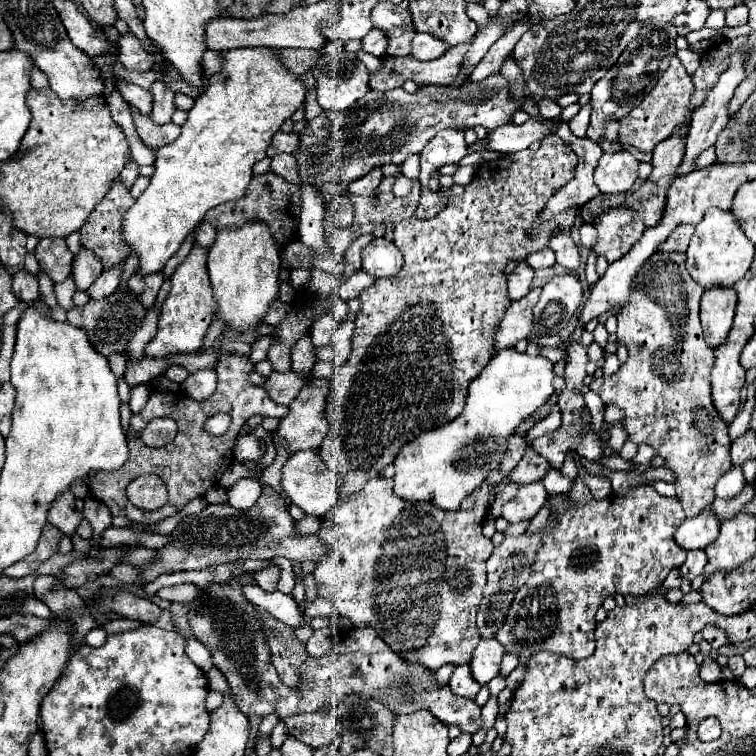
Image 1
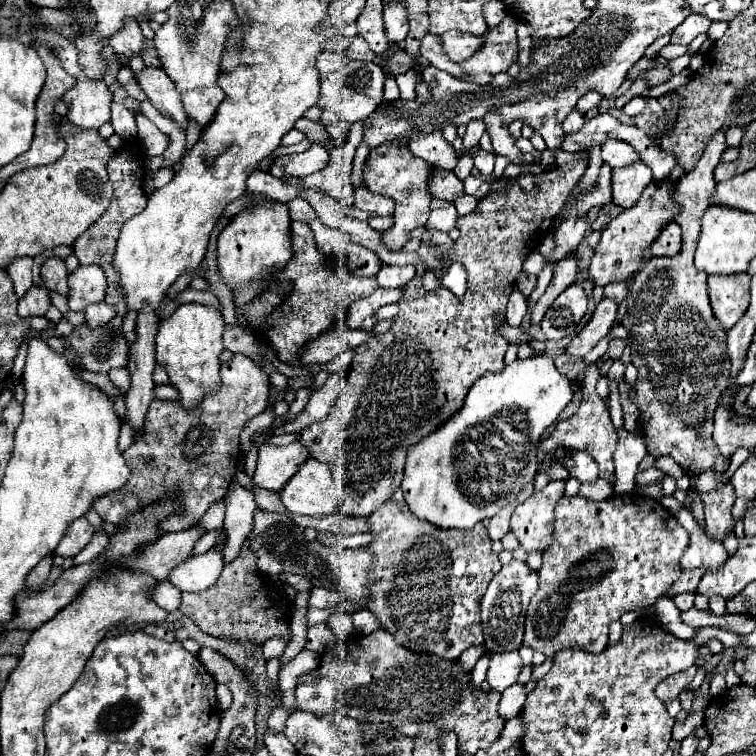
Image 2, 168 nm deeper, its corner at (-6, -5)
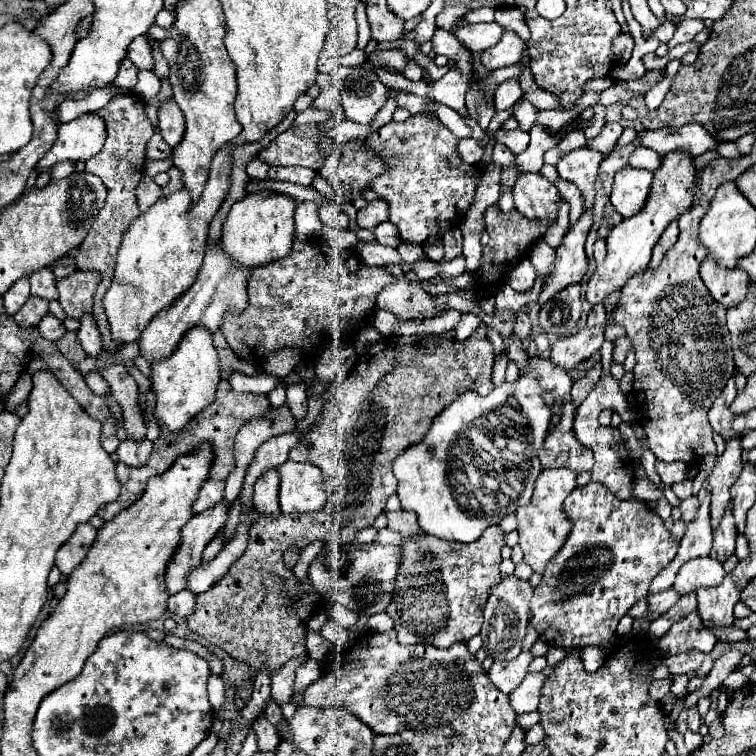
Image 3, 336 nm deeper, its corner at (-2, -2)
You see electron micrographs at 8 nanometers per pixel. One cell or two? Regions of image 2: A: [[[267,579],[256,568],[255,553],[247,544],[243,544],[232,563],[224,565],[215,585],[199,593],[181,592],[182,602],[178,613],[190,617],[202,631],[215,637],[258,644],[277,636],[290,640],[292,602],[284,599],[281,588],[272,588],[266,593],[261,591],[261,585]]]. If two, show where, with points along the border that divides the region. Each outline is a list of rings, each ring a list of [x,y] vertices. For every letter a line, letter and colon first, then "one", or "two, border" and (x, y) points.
A: one

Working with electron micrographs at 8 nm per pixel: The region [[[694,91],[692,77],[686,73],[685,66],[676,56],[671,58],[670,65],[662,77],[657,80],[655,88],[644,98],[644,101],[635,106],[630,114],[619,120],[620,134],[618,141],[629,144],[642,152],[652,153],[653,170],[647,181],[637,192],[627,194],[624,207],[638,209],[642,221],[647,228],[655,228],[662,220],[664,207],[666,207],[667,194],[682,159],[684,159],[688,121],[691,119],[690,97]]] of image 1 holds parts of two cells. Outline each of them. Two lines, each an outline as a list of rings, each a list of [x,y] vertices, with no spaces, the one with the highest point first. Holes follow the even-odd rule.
[[[676,56],[671,58],[670,65],[662,77],[657,80],[655,88],[644,98],[644,101],[635,106],[630,114],[619,120],[620,134],[618,141],[629,144],[642,152],[653,152],[654,147],[666,137],[674,133],[677,126],[688,124],[691,119],[690,97],[694,91],[692,77],[686,73],[685,66]]]
[[[686,124],[677,126],[674,129],[674,133],[671,133],[670,136],[666,137],[666,140],[660,141],[654,147],[654,151],[651,152],[653,154],[651,160],[653,170],[647,178],[646,183],[637,192],[628,193],[625,197],[624,207],[638,209],[641,213],[642,221],[645,222],[646,229],[655,228],[662,220],[664,207],[666,207],[667,194],[674,178],[677,177],[678,167],[682,164],[682,159],[684,159],[687,129],[688,126]]]

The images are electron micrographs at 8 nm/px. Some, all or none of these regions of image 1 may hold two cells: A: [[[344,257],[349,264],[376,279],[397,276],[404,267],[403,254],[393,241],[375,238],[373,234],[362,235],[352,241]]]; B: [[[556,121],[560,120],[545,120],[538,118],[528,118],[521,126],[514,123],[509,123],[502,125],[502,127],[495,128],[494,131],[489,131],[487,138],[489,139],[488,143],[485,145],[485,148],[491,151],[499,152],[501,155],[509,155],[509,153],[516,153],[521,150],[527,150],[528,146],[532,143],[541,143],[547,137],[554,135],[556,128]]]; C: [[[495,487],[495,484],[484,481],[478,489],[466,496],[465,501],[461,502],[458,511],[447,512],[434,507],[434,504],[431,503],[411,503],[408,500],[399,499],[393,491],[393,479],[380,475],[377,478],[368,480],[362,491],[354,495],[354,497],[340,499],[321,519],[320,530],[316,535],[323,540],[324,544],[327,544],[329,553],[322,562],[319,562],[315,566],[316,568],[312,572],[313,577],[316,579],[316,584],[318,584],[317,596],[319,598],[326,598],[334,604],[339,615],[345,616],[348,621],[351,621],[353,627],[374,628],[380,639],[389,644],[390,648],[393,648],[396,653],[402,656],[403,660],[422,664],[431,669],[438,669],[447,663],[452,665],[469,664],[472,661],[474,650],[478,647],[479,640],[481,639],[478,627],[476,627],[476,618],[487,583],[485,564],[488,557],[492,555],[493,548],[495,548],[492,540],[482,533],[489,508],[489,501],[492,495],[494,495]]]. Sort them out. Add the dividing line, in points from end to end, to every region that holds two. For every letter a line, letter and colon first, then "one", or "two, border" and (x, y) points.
A: two, border (374, 237), (361, 250), (361, 268)
B: one
C: one

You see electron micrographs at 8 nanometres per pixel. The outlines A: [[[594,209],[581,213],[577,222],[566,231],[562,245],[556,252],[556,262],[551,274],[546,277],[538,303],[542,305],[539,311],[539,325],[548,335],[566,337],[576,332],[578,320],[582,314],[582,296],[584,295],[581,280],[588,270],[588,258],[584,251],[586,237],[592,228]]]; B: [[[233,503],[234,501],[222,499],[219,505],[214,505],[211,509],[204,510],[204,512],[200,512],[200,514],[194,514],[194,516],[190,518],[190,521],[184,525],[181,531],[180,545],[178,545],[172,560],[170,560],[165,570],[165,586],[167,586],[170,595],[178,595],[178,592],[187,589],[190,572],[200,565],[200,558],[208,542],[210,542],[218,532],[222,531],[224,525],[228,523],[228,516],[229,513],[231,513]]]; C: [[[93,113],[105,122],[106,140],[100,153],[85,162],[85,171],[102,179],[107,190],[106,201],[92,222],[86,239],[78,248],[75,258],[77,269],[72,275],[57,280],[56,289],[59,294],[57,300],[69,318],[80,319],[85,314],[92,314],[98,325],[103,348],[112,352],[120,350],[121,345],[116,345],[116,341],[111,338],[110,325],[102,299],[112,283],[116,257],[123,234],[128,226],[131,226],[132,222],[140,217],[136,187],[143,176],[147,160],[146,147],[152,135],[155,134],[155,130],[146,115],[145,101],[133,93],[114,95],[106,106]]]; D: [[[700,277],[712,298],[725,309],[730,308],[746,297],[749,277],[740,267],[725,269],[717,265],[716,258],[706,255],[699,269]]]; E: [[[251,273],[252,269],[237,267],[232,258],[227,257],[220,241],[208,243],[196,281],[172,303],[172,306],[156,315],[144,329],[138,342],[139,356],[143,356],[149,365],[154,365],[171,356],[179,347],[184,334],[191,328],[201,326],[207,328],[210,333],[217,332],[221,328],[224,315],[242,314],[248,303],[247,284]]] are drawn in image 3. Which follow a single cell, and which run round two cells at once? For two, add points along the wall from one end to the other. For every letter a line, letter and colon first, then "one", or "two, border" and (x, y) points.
A: two, border (580, 283), (564, 287), (542, 305)
B: one
C: two, border (77, 269), (92, 269), (100, 275), (93, 293), (91, 312)
D: one
E: one

